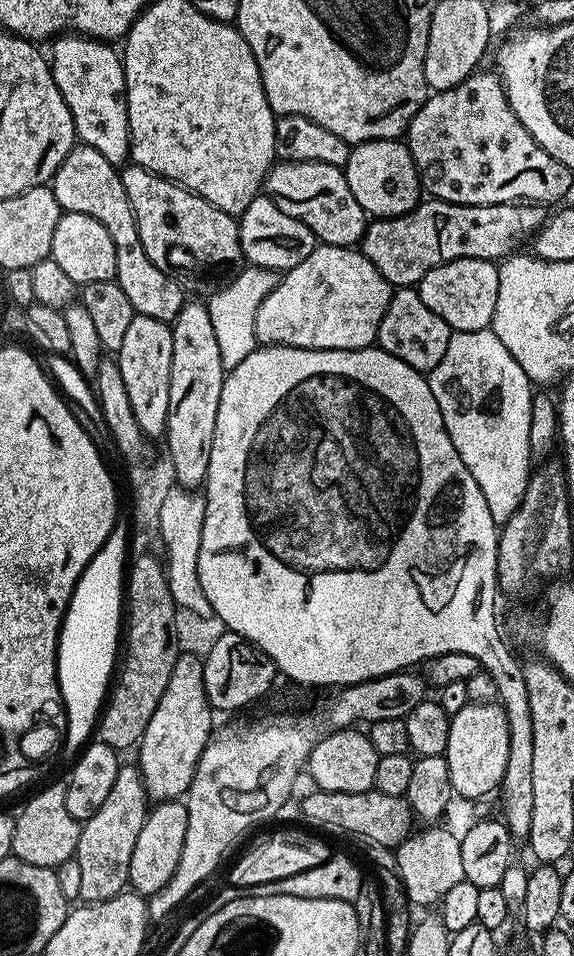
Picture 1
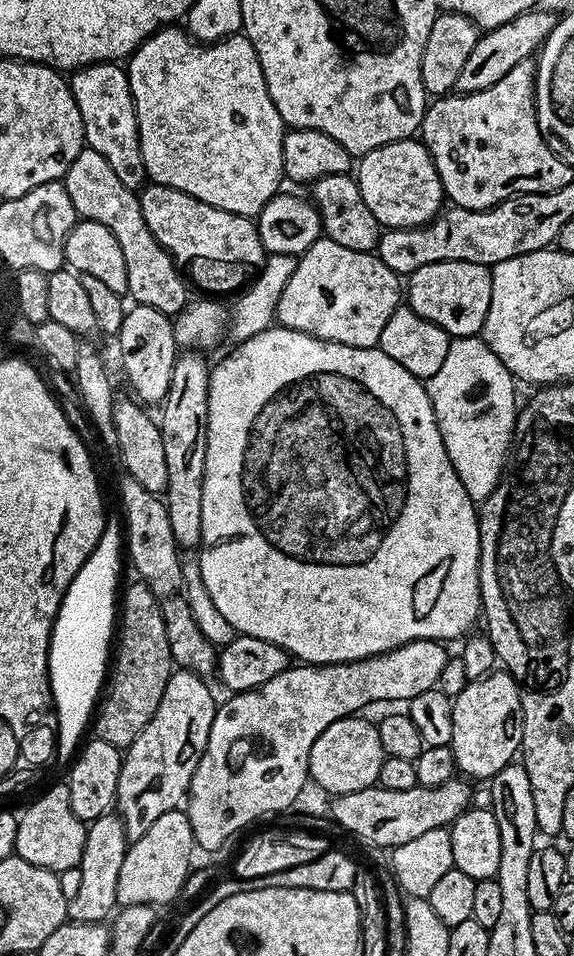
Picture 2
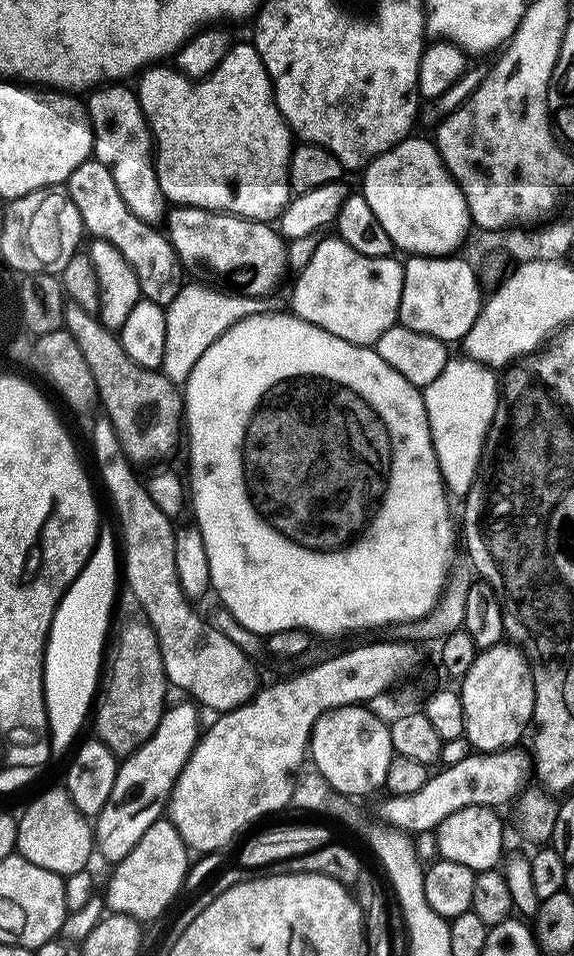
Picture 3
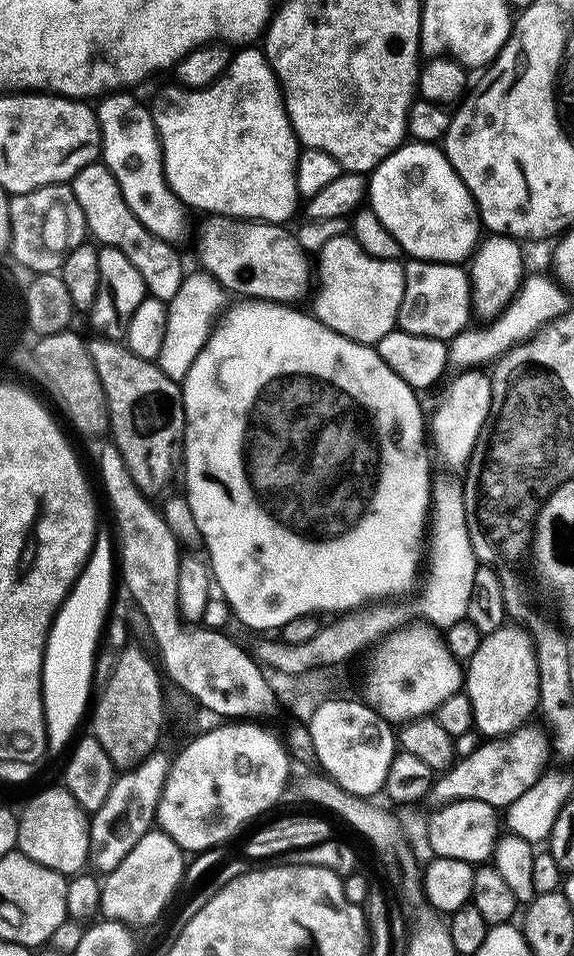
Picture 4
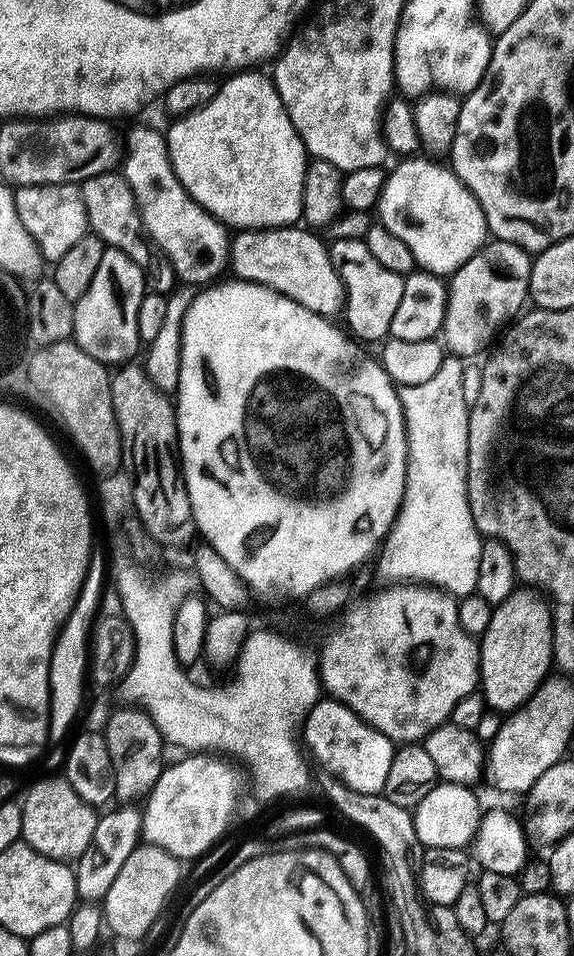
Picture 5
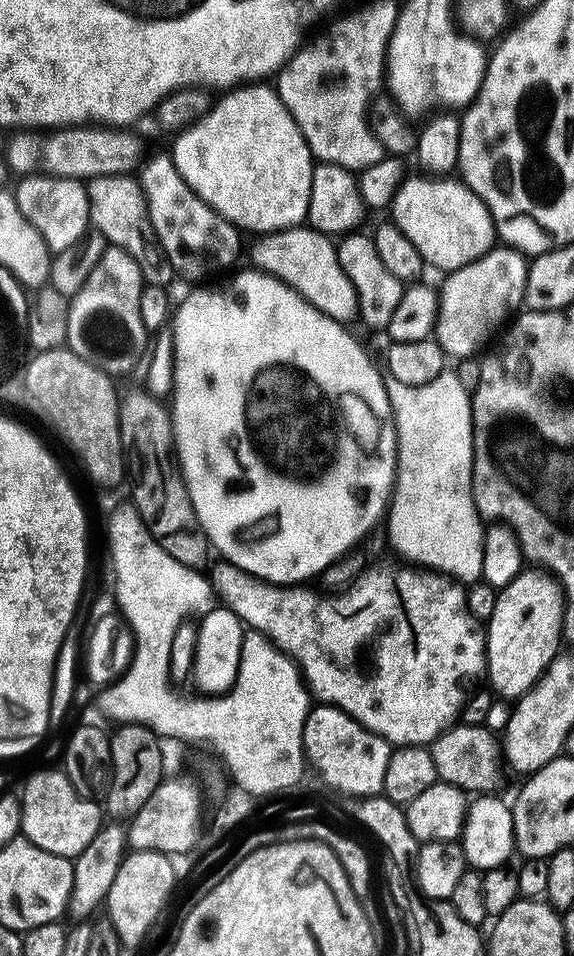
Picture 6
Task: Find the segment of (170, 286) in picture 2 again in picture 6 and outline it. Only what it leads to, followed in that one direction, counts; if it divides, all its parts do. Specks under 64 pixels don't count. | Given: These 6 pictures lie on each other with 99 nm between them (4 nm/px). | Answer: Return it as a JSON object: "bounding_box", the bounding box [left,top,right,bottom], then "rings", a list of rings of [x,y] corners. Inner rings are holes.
{"bounding_box":[87,175,174,285],"rings":[[[135,175],[99,176],[87,181],[88,214],[90,224],[97,232],[101,232],[105,241],[113,248],[128,252],[140,267],[140,273],[150,284],[165,285],[174,275],[172,268],[160,251],[160,243],[156,240],[156,231],[152,228],[148,216],[148,199],[144,189]]]}

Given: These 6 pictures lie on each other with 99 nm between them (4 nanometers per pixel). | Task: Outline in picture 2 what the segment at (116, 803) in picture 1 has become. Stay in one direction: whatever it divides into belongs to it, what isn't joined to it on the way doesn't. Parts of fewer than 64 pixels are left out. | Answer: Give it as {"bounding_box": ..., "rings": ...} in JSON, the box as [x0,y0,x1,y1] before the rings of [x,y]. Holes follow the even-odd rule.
{"bounding_box":[68,814,130,924],"rings":[[[116,814],[100,816],[87,825],[87,830],[86,846],[80,859],[82,883],[78,894],[68,901],[68,920],[78,924],[99,924],[117,911],[118,870],[122,870],[122,858],[126,858],[130,841],[124,824]]]}

